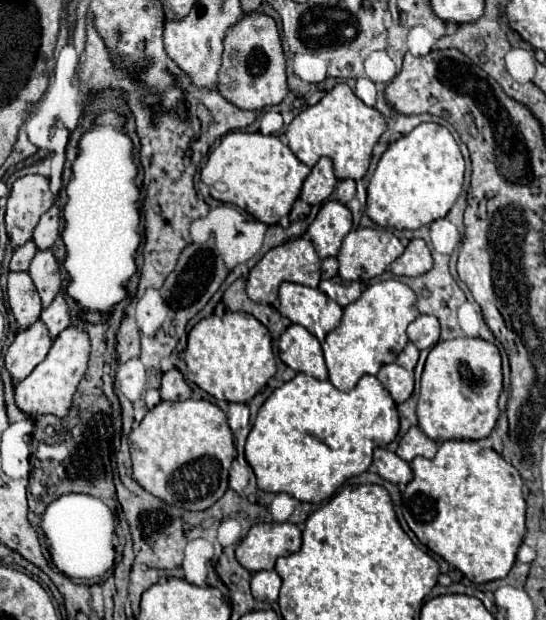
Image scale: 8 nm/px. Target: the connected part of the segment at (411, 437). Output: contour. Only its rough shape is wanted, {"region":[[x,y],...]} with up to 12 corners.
{"region":[[419,427],[399,441],[397,455],[407,463],[417,455],[433,459],[437,443]]}

